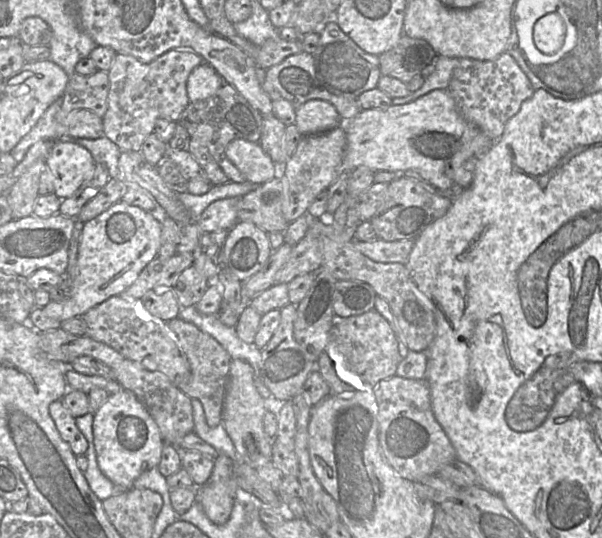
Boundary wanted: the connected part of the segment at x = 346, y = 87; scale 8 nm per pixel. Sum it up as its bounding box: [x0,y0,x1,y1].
[311,16,382,99]

